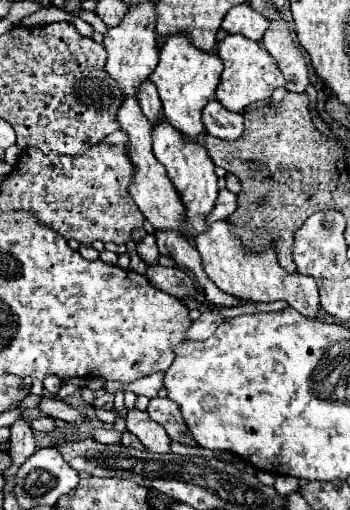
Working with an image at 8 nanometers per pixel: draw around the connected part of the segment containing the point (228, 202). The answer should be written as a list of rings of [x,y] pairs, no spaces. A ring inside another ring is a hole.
[[[221,189],[219,191],[219,197],[215,201],[213,211],[205,217],[207,219],[207,225],[211,225],[211,223],[215,223],[219,219],[227,219],[235,209],[237,209],[237,195],[231,193],[229,189]]]

